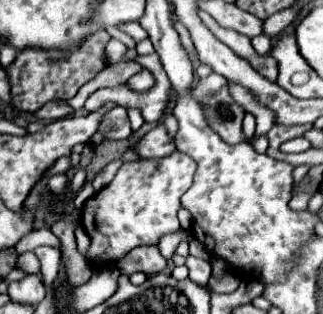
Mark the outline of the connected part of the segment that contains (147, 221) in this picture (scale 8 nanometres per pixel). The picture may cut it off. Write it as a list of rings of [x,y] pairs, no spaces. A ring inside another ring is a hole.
[[[175,151],[169,157],[161,159],[141,159],[135,163],[123,163],[115,175],[115,179],[99,191],[95,197],[91,197],[85,203],[83,209],[83,225],[87,235],[91,237],[91,247],[89,247],[89,257],[93,263],[115,263],[119,257],[123,257],[127,251],[133,247],[139,247],[141,243],[145,245],[157,245],[161,235],[179,231],[179,221],[177,221],[177,211],[181,209],[181,195],[193,185],[193,175],[197,171],[197,163],[185,155]]]

